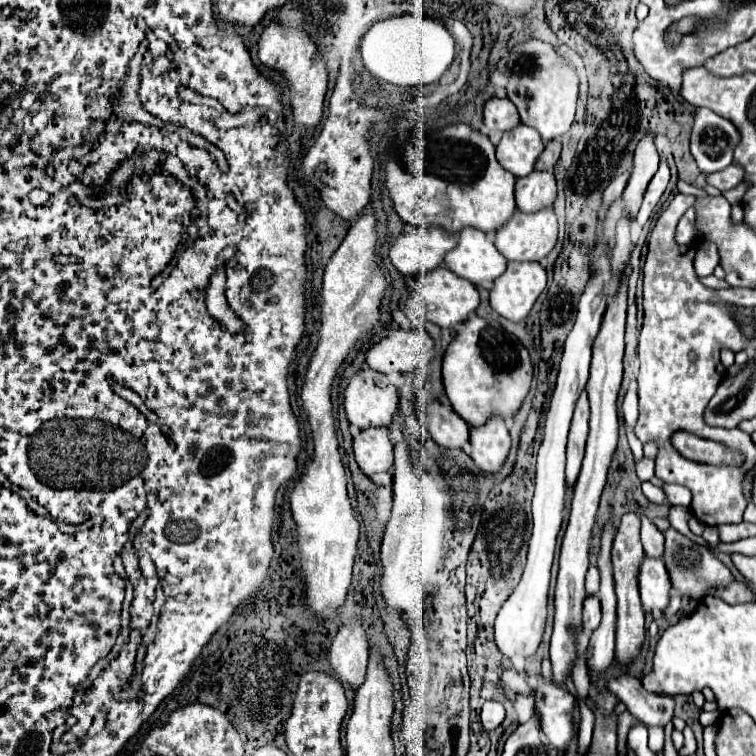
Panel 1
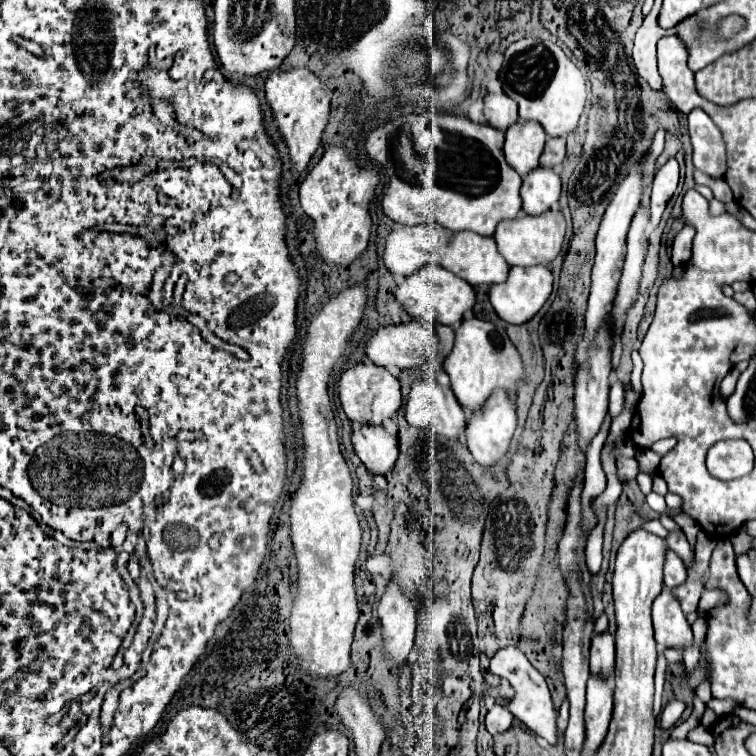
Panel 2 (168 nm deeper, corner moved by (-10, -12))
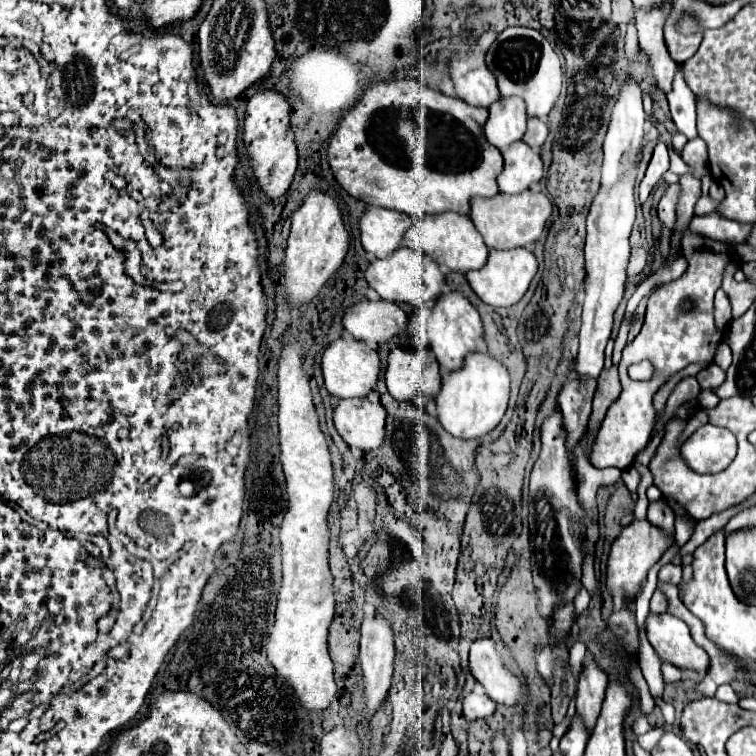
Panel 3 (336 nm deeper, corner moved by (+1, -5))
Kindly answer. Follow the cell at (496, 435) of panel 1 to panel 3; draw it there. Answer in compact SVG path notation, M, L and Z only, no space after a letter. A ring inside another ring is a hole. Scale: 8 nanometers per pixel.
M489 353L469 355L463 369L443 375L441 391L435 399L439 423L445 431L459 439L477 439L493 431L507 411L509 373Z

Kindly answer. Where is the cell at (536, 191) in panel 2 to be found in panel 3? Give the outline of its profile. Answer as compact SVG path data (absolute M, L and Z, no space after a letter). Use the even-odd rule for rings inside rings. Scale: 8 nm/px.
M523 141L511 145L509 151L503 153L503 159L505 159L505 169L497 179L501 193L509 195L523 193L545 177L541 155L531 147L527 147Z

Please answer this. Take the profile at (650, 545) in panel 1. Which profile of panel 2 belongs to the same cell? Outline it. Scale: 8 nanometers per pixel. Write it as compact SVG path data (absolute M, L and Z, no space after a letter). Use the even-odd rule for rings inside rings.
M668 550L666 562L664 562L664 584L668 588L674 588L674 586L680 586L682 582L686 582L684 562L672 550Z

